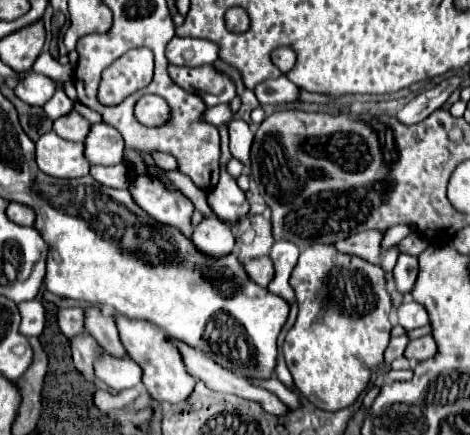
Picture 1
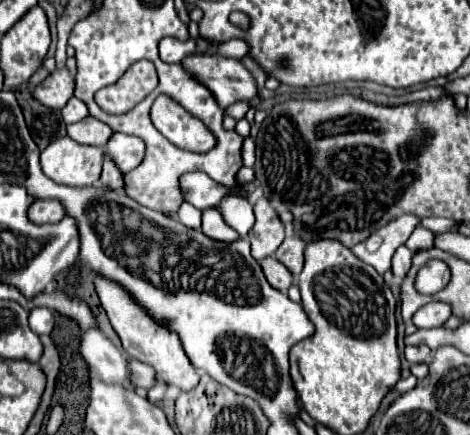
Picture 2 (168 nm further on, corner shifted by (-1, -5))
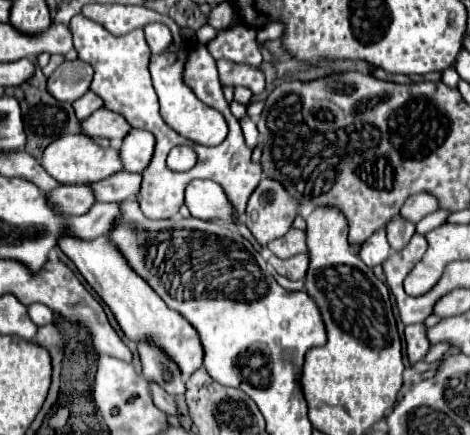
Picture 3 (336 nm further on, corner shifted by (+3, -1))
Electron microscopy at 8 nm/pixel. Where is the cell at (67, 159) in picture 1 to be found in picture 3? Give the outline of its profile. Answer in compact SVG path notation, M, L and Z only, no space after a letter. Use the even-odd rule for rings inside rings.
M64 135L56 141L52 141L44 153L42 153L42 167L60 183L94 183L100 179L106 179L108 175L122 169L118 151L108 147L100 147L96 141L92 141L86 135Z

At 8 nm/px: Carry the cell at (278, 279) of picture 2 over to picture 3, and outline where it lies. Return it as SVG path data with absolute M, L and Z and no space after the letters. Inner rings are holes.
M308 253L294 255L294 257L288 257L288 259L280 259L276 255L270 255L268 263L276 269L278 275L288 277L292 281L298 281L298 279L304 281L304 275L306 275L306 269L308 269Z

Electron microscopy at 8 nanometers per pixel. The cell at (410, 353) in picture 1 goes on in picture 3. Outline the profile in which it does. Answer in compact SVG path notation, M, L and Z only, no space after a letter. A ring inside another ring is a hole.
M416 323L416 325L408 325L404 329L404 339L406 339L406 353L408 353L408 359L410 363L416 363L420 359L424 359L424 355L428 353L430 345L428 345L428 339L424 337L424 325L422 323Z

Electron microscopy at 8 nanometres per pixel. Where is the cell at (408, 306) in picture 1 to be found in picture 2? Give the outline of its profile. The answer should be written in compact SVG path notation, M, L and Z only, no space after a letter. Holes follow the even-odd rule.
M428 303L414 315L414 325L418 329L430 329L430 327L442 327L452 315L452 307L448 303Z

